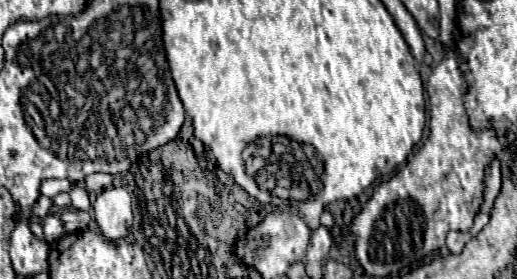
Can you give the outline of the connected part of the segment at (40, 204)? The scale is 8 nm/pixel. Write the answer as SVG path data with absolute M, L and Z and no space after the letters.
M41 196L41 198L35 202L35 206L33 206L33 214L39 216L39 218L43 218L43 216L47 216L47 212L51 210L51 206L53 206L53 200L47 198L47 196Z

